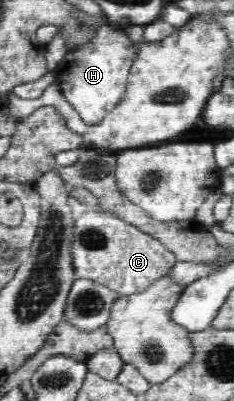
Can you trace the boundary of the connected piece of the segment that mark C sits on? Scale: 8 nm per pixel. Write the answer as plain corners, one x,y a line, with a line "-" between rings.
92,210
76,220
70,254
76,277
104,284
123,296
142,292
154,281
167,276
178,262
175,253
156,237
110,212

